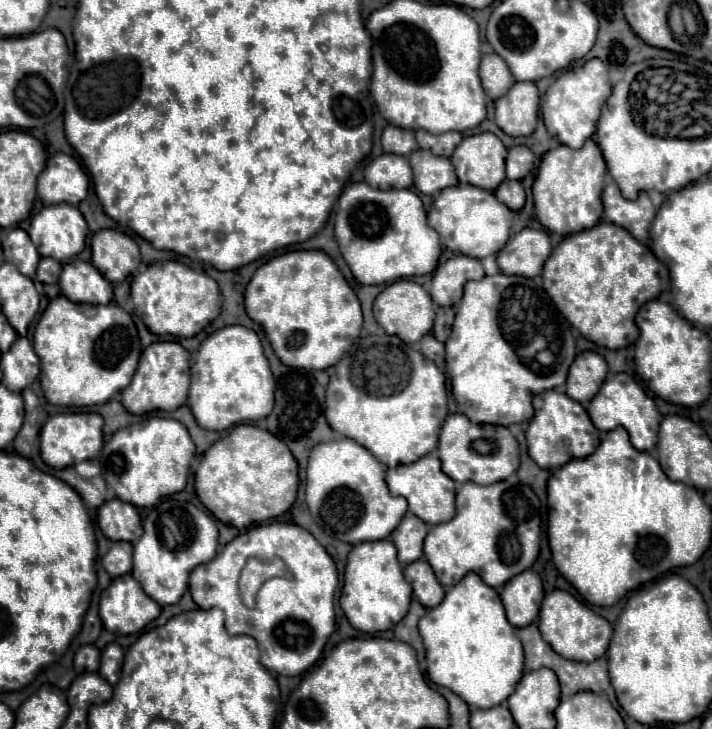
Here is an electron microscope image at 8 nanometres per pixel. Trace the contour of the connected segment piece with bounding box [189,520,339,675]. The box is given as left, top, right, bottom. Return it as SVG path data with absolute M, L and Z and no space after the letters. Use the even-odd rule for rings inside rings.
M271 520L251 526L231 543L227 543L213 561L197 565L189 577L189 591L201 609L223 609L225 631L231 637L255 635L261 645L261 663L269 671L277 675L301 675L319 659L329 635L335 629L333 597L337 583L339 577L333 559L309 531L292 522ZM249 557L261 561L271 561L275 557L283 559L301 591L297 595L301 607L277 607L271 611L263 611L263 607L261 611L259 607L247 609L241 601L239 579Z

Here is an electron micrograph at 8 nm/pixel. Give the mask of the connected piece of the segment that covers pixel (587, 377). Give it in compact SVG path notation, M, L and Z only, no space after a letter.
M593 351L579 353L569 369L567 395L583 405L589 403L597 395L601 383L605 381L607 371L609 371L607 361L599 353Z

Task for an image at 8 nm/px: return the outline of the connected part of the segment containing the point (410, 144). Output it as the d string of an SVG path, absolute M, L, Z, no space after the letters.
M387 125L383 129L383 151L385 153L397 153L397 155L409 155L411 151L415 151L419 145L415 141L415 133L395 127L395 125Z

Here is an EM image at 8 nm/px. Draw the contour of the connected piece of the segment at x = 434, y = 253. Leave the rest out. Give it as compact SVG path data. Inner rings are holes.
M365 181L345 187L337 201L335 239L351 273L363 285L431 273L441 255L439 233L427 225L423 201L409 189L373 189Z

